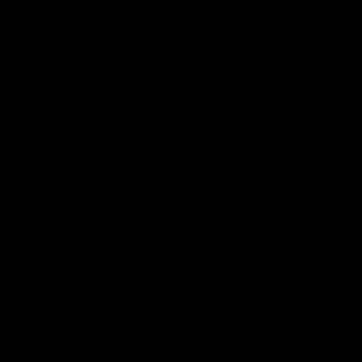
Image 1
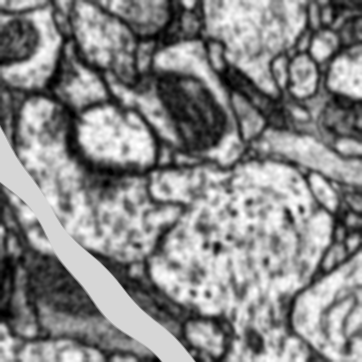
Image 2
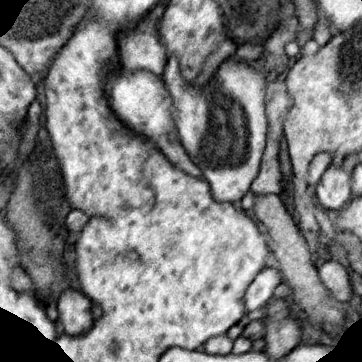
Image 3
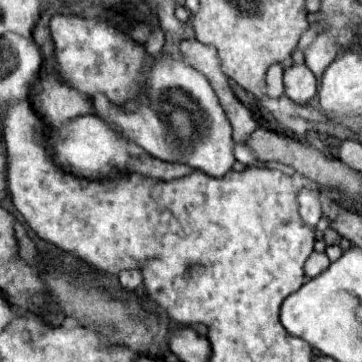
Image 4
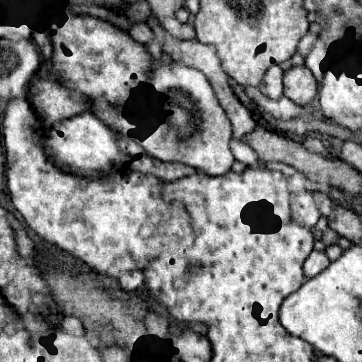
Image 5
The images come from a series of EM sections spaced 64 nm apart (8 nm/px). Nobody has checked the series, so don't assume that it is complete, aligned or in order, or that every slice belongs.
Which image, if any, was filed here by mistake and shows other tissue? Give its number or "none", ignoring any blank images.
none

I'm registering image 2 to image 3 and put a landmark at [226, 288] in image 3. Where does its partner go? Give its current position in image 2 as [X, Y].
[302, 209]

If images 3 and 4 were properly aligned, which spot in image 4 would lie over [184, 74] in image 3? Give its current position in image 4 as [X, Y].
[115, 98]

